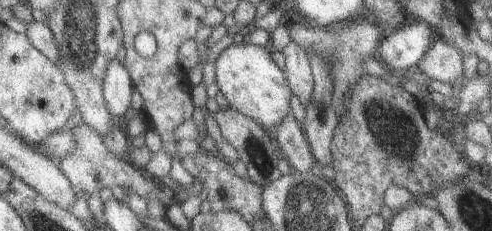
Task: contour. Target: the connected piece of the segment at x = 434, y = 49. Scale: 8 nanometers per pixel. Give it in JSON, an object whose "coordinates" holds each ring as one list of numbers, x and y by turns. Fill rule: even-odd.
{"coordinates":[[436,38,430,46,430,52,424,54,424,58,420,58,416,72,426,76,428,80,436,80,446,86,454,86,456,80,466,78,462,58,464,54,460,50]]}

